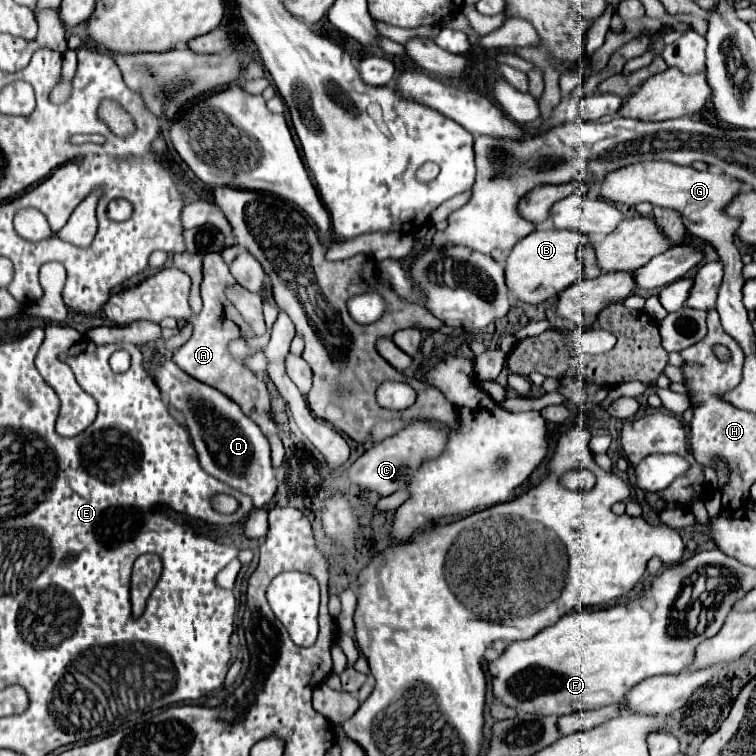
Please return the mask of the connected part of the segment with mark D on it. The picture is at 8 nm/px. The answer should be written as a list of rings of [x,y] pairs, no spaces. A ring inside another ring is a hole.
[[[159,360],[153,378],[167,402],[185,416],[185,426],[191,434],[201,468],[213,478],[239,490],[253,500],[255,508],[265,506],[277,490],[275,472],[271,468],[271,452],[267,438],[243,410],[219,390],[185,374],[173,360]]]

